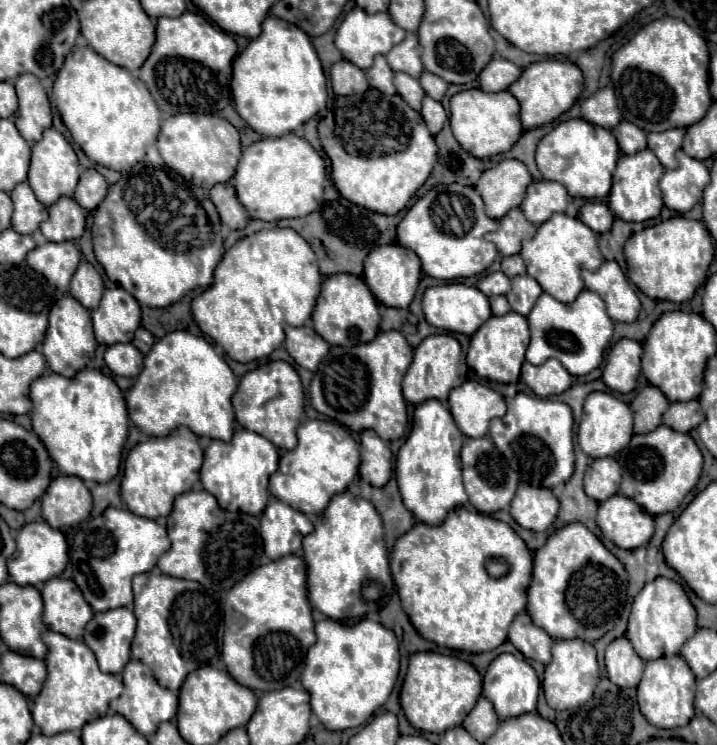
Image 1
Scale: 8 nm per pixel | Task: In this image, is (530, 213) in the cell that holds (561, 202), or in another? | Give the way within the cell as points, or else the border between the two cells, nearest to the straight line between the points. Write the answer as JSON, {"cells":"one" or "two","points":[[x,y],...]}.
{"cells":"one","points":[[552,192],[530,208]]}

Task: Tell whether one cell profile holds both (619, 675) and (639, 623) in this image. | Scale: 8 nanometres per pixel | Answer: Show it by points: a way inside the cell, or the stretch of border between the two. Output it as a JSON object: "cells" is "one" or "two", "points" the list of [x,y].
{"cells":"two","points":[[625,636],[629,639],[629,642],[632,643],[634,651],[636,651],[636,653],[643,660],[645,660],[645,662]]}

